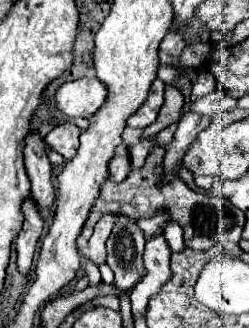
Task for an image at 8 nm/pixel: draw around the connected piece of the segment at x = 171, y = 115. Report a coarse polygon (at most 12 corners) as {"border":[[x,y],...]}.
{"border":[[166,85],[164,105],[144,139],[156,135],[180,119],[184,99],[174,85]]}

